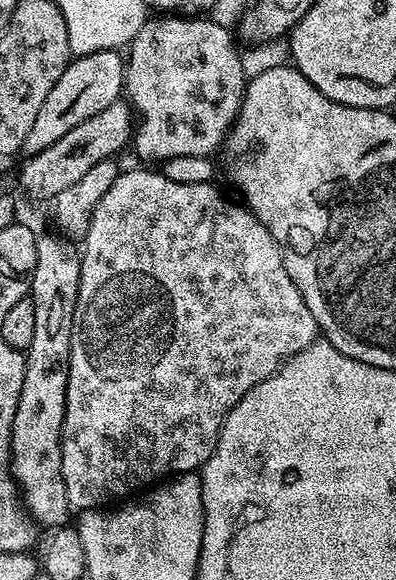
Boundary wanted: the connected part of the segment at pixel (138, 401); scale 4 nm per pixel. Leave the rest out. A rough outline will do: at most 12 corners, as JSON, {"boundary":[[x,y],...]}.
{"boundary":[[121,171],[82,240],[76,510],[203,469],[318,338],[215,183]]}

